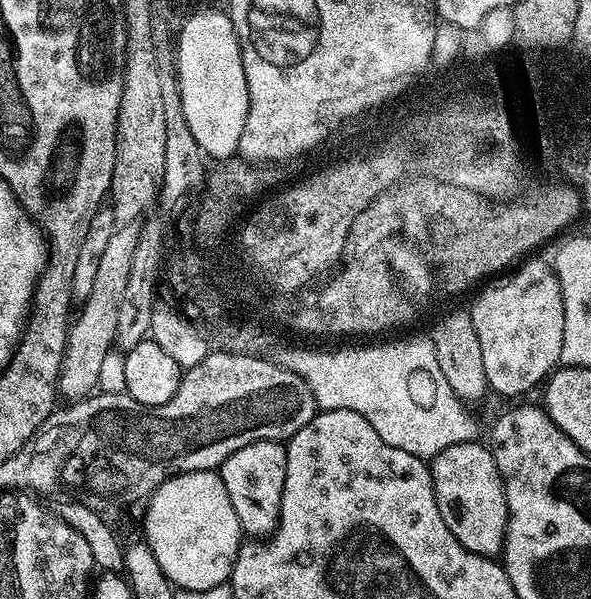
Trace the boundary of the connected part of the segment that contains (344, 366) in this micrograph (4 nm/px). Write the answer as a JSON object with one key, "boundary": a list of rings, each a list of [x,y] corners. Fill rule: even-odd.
{"boundary":[[[431,336],[408,337],[405,341],[392,341],[389,345],[364,345],[361,349],[336,349],[333,353],[319,353],[316,349],[296,349],[296,347],[290,347],[280,364],[285,369],[290,370],[291,373],[297,373],[308,384],[316,404],[321,410],[345,409],[346,411],[358,411],[358,415],[362,415],[367,419],[370,427],[374,427],[374,431],[378,431],[378,435],[382,435],[382,439],[386,439],[386,443],[390,443],[390,447],[402,447],[402,451],[410,451],[410,455],[431,459],[442,451],[446,451],[446,447],[477,440],[476,421],[468,414],[469,406],[461,400],[461,397],[454,393],[450,383],[446,383],[446,378],[442,375],[442,367],[438,367],[438,359],[434,355],[434,343]]]}

